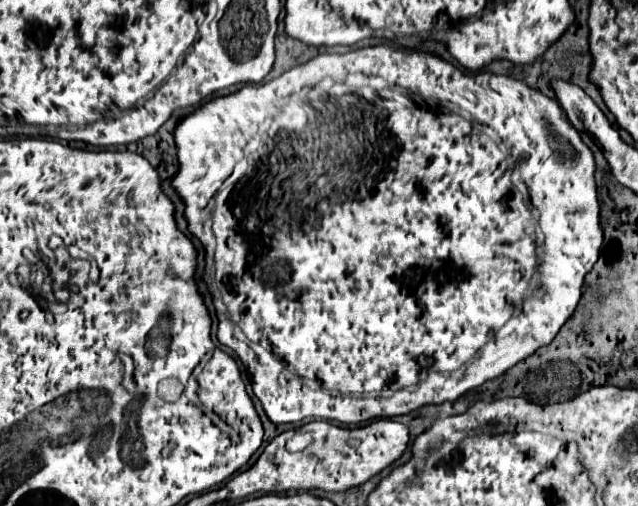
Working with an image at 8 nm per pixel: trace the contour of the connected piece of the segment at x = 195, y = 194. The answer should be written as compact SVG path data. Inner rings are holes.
M375 45L375 47L365 47L365 49L357 49L357 51L349 51L349 53L345 53L345 55L319 55L319 57L315 57L315 59L311 59L311 61L307 61L307 63L305 63L305 65L299 65L299 67L295 67L295 69L289 69L289 71L285 71L285 73L283 73L283 75L279 75L279 77L275 77L275 79L271 79L271 81L267 81L267 83L263 83L263 85L259 85L259 87L243 87L243 89L239 89L239 91L235 91L235 93L231 93L231 95L225 95L225 97L215 97L215 99L211 99L211 101L209 101L209 103L205 103L205 105L203 105L203 107L201 107L201 109L197 109L197 111L195 111L195 113L191 113L191 115L187 115L187 117L185 117L185 121L181 121L181 123L179 123L179 125L177 125L177 127L175 127L175 147L177 147L177 159L179 159L179 169L177 169L177 173L175 173L175 175L173 175L173 183L171 183L171 185L173 185L173 187L175 187L175 191L177 191L177 195L179 195L179 197L181 197L181 199L183 199L183 203L185 203L185 219L187 219L187 227L189 227L189 231L191 231L191 233L192 233L192 234L193 234L193 235L194 235L194 236L196 236L196 237L197 237L197 238L198 238L198 239L199 239L199 240L200 240L200 241L201 241L201 242L202 242L202 244L203 244L203 246L204 246L204 248L205 248L205 250L206 250L206 255L207 255L207 259L209 259L209 260L212 260L212 259L213 259L213 257L214 257L214 253L215 253L215 279L217 279L217 285L219 285L219 289L221 289L221 293L223 293L223 301L221 301L221 295L219 295L219 293L218 293L218 292L217 292L217 291L215 291L215 290L212 290L212 288L211 288L211 286L212 286L212 283L213 283L213 280L211 280L211 281L210 281L210 280L208 280L208 279L206 279L206 278L205 278L205 279L204 279L204 280L205 280L205 282L206 282L206 283L207 283L207 285L208 285L208 286L209 286L209 290L210 290L210 293L211 293L211 294L212 294L212 296L213 296L213 298L214 298L214 299L215 299L215 307L223 307L223 303L225 303L225 305L227 305L227 311L229 311L229 319L231 319L231 321L233 321L233 323L235 323L235 325L237 325L237 327L241 327L241 325L243 325L243 321L245 321L245 319L251 319L251 321L249 321L249 323L251 323L251 325L253 325L253 331L255 331L255 333L253 333L253 335L247 335L247 337L249 337L249 339L251 339L251 341L265 341L265 343L267 343L267 345L271 345L271 353L273 353L273 355L275 355L275 357L279 357L279 359L281 359L281 361L283 361L283 365L285 365L285 369L287 369L287 371L289 371L289 373L293 373L293 379L287 379L287 377L283 377L283 373L277 373L277 371L273 371L273 369L269 369L269 367L265 367L265 365L261 365L261 363L259 363L259 359L257 359L257 355L255 355L255 353L253 353L253 351L251 351L251 349L249 349L249 347L245 347L245 343L243 343L243 345L229 345L229 347L233 347L233 351L235 351L235 353L237 353L237 355L239 355L239 359L241 359L241 361L243 361L243 363L247 363L247 367L251 367L251 371L249 371L249 373L251 373L251 383L253 383L253 393L255 393L255 395L257 395L257 399L259 399L259 401L261 401L261 405L263 405L263 409L265 409L265 413L267 413L267 417L269 417L269 419L271 419L271 421L273 421L273 423L301 423L301 421L303 421L303 419L309 419L309 417L311 417L311 419L329 419L329 421L339 421L339 423L363 423L363 421L371 421L371 419L381 419L381 417L383 417L383 415L385 415L385 417L395 417L395 415L405 415L405 413L409 413L409 411L415 411L415 409L419 409L419 407L423 407L423 405L427 405L427 403L443 403L443 401L455 401L455 399L459 399L459 397L461 397L461 395L463 395L463 393L467 393L467 391L469 391L469 389L473 389L473 387L477 387L477 385L483 385L483 383L485 383L485 381L491 381L491 379L497 379L497 377L501 377L501 375L503 375L503 373L507 373L507 371L509 371L509 369L511 369L511 367L513 367L513 365L517 365L517 363L519 363L519 361L523 361L523 359L527 359L527 357L529 357L529 355L533 355L533 353L535 353L535 351L537 351L537 349L539 349L539 347L545 347L545 345L549 345L549 343L551 343L551 341L553 341L553 339L555 339L555 335L557 335L557 333L559 333L559 329L561 329L561 327L563 327L563 325L565 325L565 323L567 323L567 321L569 321L569 319L571 319L571 315L573 315L573 313L575 313L575 308L576 308L576 307L577 307L577 303L579 303L579 297L581 297L581 293L582 293L582 292L581 292L581 288L582 288L582 287L583 287L583 284L584 284L584 281L585 281L585 275L587 275L587 273L589 273L589 271L591 271L591 267L593 267L593 265L595 265L595 261L597 261L597 259L599 259L599 253L601 253L601 245L603 245L603 227L601 227L601 203L599 203L599 199L598 199L598 195L597 195L597 187L596 187L596 183L595 183L595 172L596 172L596 169L597 169L597 165L595 165L595 157L593 157L593 151L591 151L591 149L589 149L589 147L587 147L587 145L585 145L585 143L583 143L583 139L581 139L581 135L579 135L579 131L577 131L577 129L575 129L575 127L573 127L573 125L571 125L571 123L569 123L569 119L567 119L567 117L565 117L565 113L563 113L563 109L561 109L561 107L559 107L559 103L557 103L557 101L555 101L555 99L551 99L551 97L547 97L547 95L543 95L543 93L541 93L541 91L537 91L537 89L533 89L533 87L529 87L529 85L527 85L527 83L525 83L525 81L519 81L519 79L513 79L513 77L507 77L507 75L493 75L493 73L489 73L489 71L481 71L481 73L471 73L471 75L467 75L467 73L463 73L463 71L461 71L461 69L459 69L459 67L455 67L455 65L453 65L453 63L449 63L449 61L445 61L445 59L443 59L443 57L439 57L439 55L435 55L435 53L425 53L425 51L415 51L415 53L405 53L405 51L397 51L397 49L391 49L391 47L389 47L389 45ZM473 119L477 119L477 121L483 121L483 125L489 125L489 127L493 127L493 129L495 129L495 131L497 131L497 133L499 133L499 135L501 135L501 139L503 139L503 141L505 141L505 145L507 145L507 149L509 149L509 159L513 159L513 161L515 161L515 165L517 165L517 167L519 167L519 169L521 169L521 171L523 171L523 179L525 179L525 183L527 183L527 187L529 187L529 191L531 191L531 203L532 203L532 204L533 204L533 205L534 205L534 206L537 206L537 208L538 208L538 209L539 209L539 214L540 214L540 215L539 215L539 225L541 225L541 231L543 231L543 233L545 233L545 247L543 247L543 253L541 253L541 255L543 255L543 263L539 263L539 257L537 257L537 251L535 251L535 221L534 221L534 217L533 217L533 215L532 215L532 213L531 213L531 211L530 211L530 209L531 209L531 206L530 206L530 205L529 205L529 204L528 204L528 203L527 203L527 202L526 202L526 201L525 201L525 200L524 200L524 198L523 198L523 196L522 196L522 194L521 194L521 193L515 193L515 192L513 192L513 191L511 191L511 175L509 175L509 173L507 173L507 169L509 169L509 163L507 163L507 153L505 153L505 151L501 151L501 149L499 149L499 145L497 145L497 143L495 143L495 141L493 141L493 139L491 139L491 137L485 137L485 139L479 139L479 137L477 137L477 135L475 135L475 131L473 131ZM247 143L251 143L251 145L249 145L249 149L251 149L251 147L255 147L255 151L251 151L251 153L247 153L247 155L249 155L249 157L247 157L247 160L246 160L246 159L243 159L243 155L245 155L245 151L243 151L243 149L245 149L245 145L247 145ZM213 195L215 195L215 207L213 207L213 217L211 217L211 223L213 223L213 225L211 225L211 228L205 228L205 227L207 227L207 225L205 225L205 223L207 223L207 215L205 215L205 207L207 207L207 203L209 203L209 201L211 201L211 197L213 197ZM517 198L521 198L521 199L522 199L522 200L524 200L524 209L521 209L521 205L517 205L517 201L515 201L515 199L517 199ZM537 265L539 265L539 277L541 277L541 279L543 279L543 281L545 281L545 285L547 285L547 287L551 287L551 288L550 288L550 290L549 290L549 292L548 292L548 293L547 293L547 294L545 294L545 293L546 293L546 290L547 290L547 289L546 289L546 287L545 287L545 285L544 285L544 284L543 284L543 283L542 283L542 282L541 282L541 280L540 280L540 278L539 278L539 277L538 277L538 276L535 276L535 277L533 277L533 275L535 275L535 267L537 267ZM525 291L526 291L526 292L531 292L531 293L532 293L532 294L531 294L531 295L530 295L530 296L529 296L529 299L526 299L526 300L524 300L524 302L523 302L523 299L525 299ZM515 307L521 307L521 309L519 309L519 311L521 311L521 313L519 313L519 315L515 315L515 317L517 317L517 319L515 319L515 325L511 325L511 327L509 327L509 329L505 329L505 331L499 331L499 329L501 329L501 327L503 327L503 325L505 325L505 323L507 323L507 321L509 321L509 319L511 319L511 315L513 315L513 313L515 313ZM429 373L440 373L440 375L441 375L441 378L442 378L442 379L439 379L439 381L438 381L438 382L437 382L437 383L429 383L429 382L428 382L428 383L427 383L427 382L426 382L426 381L425 381L425 379L427 379L427 377L429 377ZM303 379L309 379L309 381L315 381L315 383L317 383L317 385L319 385L319 389L317 389L317 391L313 391L313 389L309 389L309 387L305 387L305 385L303 385ZM417 383L422 383L422 384L420 384L420 387L419 387L419 389L413 389L413 391L401 391L401 389L407 389L407 387L413 387L413 385L417 385ZM381 391L393 391L393 393L395 393L395 395L385 395L385 397L383 397L383 395L365 395L365 393L381 393Z

